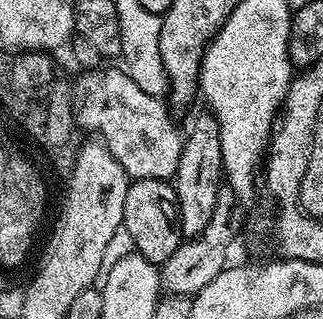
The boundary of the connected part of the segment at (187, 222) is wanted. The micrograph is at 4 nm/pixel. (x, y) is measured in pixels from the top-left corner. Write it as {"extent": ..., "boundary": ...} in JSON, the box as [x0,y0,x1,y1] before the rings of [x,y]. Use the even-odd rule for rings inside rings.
{"extent":[173,114,224,237],"boundary":[[[206,114],[197,116],[192,121],[191,128],[186,128],[179,169],[173,180],[175,196],[179,202],[181,229],[187,237],[201,234],[205,225],[209,225],[209,217],[213,217],[213,209],[217,205],[217,193],[224,178],[219,126],[214,114]]]}

